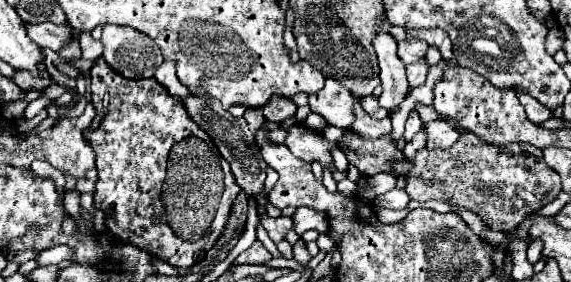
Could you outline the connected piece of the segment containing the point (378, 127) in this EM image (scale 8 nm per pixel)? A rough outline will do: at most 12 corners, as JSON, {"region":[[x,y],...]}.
{"region":[[355,105],[353,131],[367,137],[391,133],[391,117],[371,119],[361,105]]}

